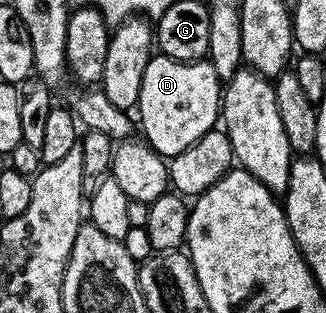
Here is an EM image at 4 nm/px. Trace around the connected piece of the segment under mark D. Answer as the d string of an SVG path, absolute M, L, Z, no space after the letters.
M162 54L152 55L149 66L145 66L145 78L141 78L141 98L137 105L137 124L143 127L142 139L150 144L153 151L164 158L181 154L197 138L212 131L221 116L221 81L217 70L206 59L196 60L194 64L186 64Z

